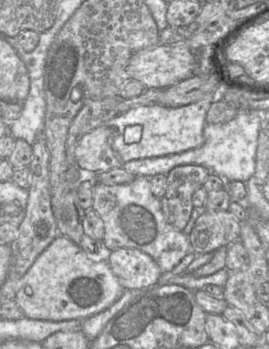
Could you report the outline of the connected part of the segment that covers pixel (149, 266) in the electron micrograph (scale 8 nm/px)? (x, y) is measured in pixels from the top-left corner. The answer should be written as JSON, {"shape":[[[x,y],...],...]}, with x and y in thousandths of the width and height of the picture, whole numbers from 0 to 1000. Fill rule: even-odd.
{"shape":[[[502,711],[413,719],[401,754],[461,831],[546,828],[572,819],[602,788],[584,754]]]}

